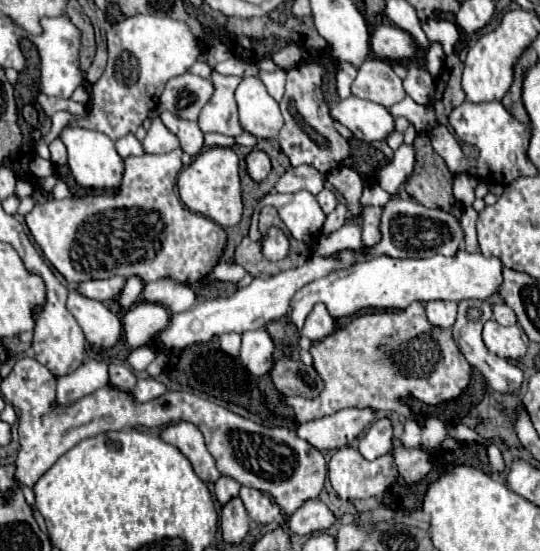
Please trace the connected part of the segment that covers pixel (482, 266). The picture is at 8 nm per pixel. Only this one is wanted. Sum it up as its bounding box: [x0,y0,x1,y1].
[291,250,503,328]

